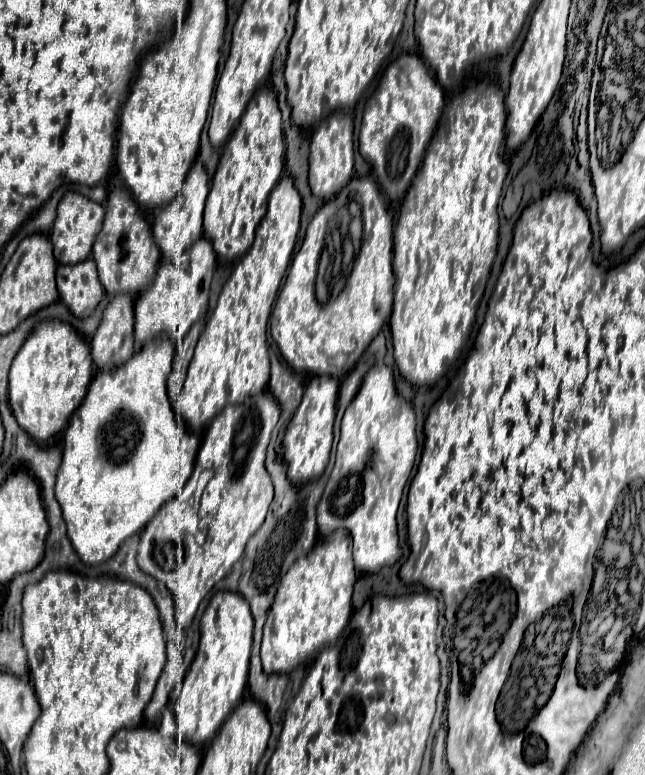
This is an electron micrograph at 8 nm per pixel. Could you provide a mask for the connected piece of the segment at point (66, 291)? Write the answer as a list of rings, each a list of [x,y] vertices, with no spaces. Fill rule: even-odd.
[[[84,260],[84,264],[58,266],[56,282],[62,302],[76,318],[88,318],[104,296],[94,260]]]

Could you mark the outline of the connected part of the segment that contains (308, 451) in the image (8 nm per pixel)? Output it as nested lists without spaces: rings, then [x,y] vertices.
[[[330,376],[312,378],[304,390],[302,404],[292,416],[282,440],[282,456],[288,466],[288,478],[294,486],[318,480],[326,470],[326,464],[330,460],[332,440],[334,440],[332,424],[336,416],[336,398],[338,398],[338,380]]]

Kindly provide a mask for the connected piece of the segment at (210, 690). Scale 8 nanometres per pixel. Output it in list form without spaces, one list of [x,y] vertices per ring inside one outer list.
[[[218,592],[204,616],[202,616],[202,638],[196,652],[196,658],[186,672],[178,700],[172,706],[176,722],[180,726],[180,738],[188,744],[210,744],[232,710],[240,704],[246,682],[248,682],[248,666],[250,666],[250,650],[252,650],[252,632],[254,618],[250,612],[250,604],[234,592]]]

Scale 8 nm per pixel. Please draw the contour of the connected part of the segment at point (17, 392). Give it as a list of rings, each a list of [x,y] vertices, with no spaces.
[[[60,320],[40,322],[30,338],[22,344],[10,368],[10,408],[24,432],[36,442],[60,434],[72,412],[82,404],[88,384],[94,378],[90,348],[72,326]]]

